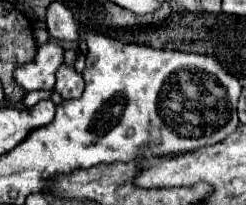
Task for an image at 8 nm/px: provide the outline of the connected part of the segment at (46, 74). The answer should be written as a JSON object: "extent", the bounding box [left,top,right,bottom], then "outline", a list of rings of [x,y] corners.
{"extent":[16,42,64,90],"outline":[[[46,42],[38,48],[34,60],[16,70],[16,82],[26,90],[52,90],[56,70],[64,64],[64,50],[56,42]]]}

